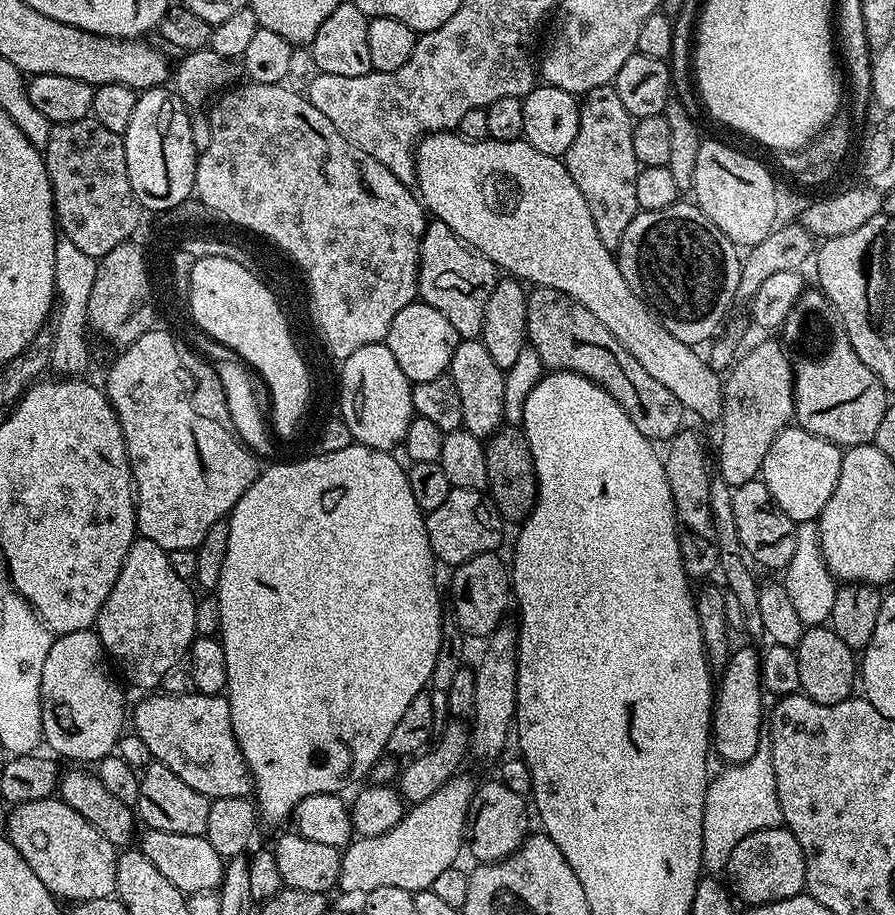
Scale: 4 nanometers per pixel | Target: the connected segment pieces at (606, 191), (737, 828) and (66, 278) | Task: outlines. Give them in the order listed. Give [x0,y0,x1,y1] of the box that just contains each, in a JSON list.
[[562,83,641,249],[702,750,784,874],[50,235,98,378]]

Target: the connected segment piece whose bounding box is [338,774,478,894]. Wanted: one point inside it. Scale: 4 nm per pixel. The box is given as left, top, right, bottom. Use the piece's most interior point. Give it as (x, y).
(427, 840)

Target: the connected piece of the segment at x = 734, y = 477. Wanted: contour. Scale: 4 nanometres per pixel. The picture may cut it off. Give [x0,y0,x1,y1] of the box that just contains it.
[719,339,794,489]

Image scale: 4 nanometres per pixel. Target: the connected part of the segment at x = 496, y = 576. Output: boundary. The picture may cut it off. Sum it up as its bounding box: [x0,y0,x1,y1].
[452,552,510,637]

